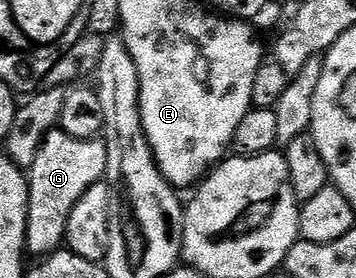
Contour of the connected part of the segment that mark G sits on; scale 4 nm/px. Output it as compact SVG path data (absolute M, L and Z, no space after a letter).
M53 130L46 134L38 150L38 158L34 158L31 168L27 169L28 177L28 217L26 218L26 248L36 258L52 255L64 244L66 222L70 222L70 210L78 203L78 198L86 194L90 186L101 183L106 177L106 146L103 139L79 140L70 138L70 134Z

